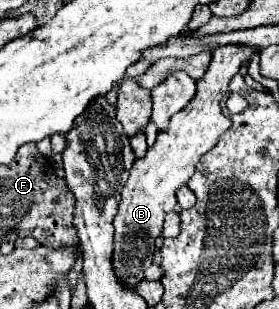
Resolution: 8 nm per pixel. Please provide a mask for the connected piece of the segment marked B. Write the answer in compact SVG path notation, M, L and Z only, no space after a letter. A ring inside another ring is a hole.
M221 45L211 51L211 63L205 75L197 81L197 93L185 109L175 113L169 121L169 129L159 131L157 141L147 149L147 155L135 159L131 175L123 187L119 211L113 219L115 227L115 253L113 267L117 277L127 285L135 287L143 279L143 267L153 263L155 239L161 235L165 215L177 205L175 193L187 185L193 169L203 153L207 153L217 139L231 127L231 119L223 113L221 101L229 97L229 81L239 73L241 65L251 61L261 47L251 45Z

